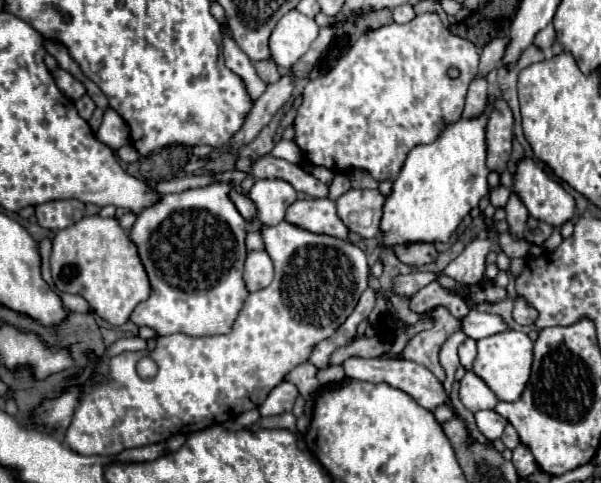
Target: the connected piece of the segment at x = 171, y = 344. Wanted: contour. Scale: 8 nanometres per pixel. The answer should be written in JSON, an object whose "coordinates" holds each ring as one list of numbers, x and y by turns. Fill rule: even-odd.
{"coordinates":[[286,221,274,227,262,227,262,237,266,243,266,253,274,261,274,281,266,289,246,297,232,331,228,335,198,339,182,333,158,337,152,351,128,351,110,357,106,381,84,393,66,431,64,441,72,451,80,455,116,455,130,447,162,443,178,433,188,435,212,427,214,423,236,419,240,413,260,407,266,395,278,383,282,383,294,367,310,359,320,341,334,335,334,331,354,311,362,291,368,287,370,267,364,251,348,239,316,235],[142,357,150,357,158,365,158,373,152,379,142,379,136,371]]}

